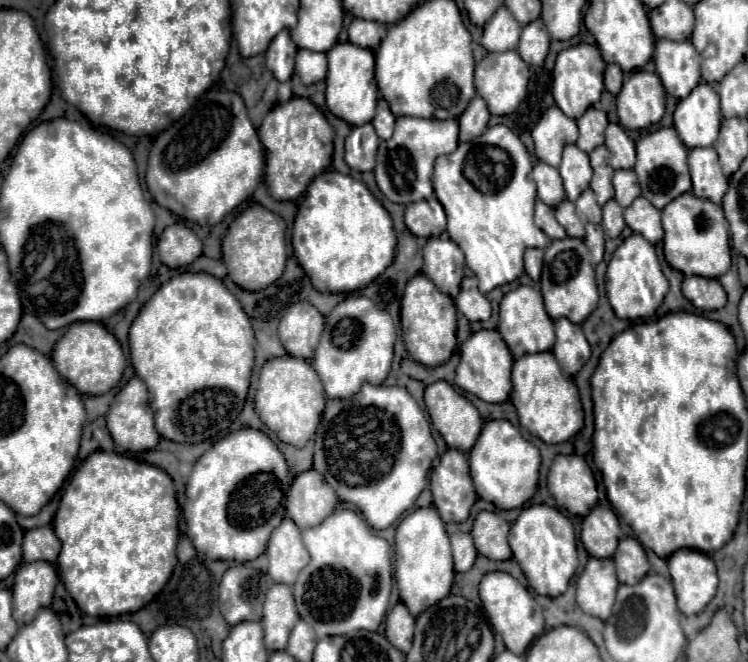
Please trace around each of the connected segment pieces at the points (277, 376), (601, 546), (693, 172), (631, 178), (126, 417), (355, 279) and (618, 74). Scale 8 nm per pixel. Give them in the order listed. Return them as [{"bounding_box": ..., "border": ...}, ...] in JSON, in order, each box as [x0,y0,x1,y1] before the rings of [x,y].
[{"bounding_box":[256,354,326,446],"border":[[[290,354],[282,358],[272,358],[268,360],[258,376],[258,390],[256,390],[256,414],[260,420],[276,432],[276,436],[292,446],[306,446],[306,442],[314,436],[324,404],[326,404],[326,394],[320,382],[320,376],[312,368],[308,360],[294,358]]]},{"bounding_box":[580,506,620,558],"border":[[[596,506],[582,520],[580,540],[590,556],[610,558],[616,551],[620,540],[620,524],[610,508]]]},{"bounding_box":[688,148,728,204],"border":[[[692,148],[688,154],[688,166],[694,196],[720,204],[728,188],[728,178],[720,170],[718,154],[714,152],[714,148]]]},{"bounding_box":[612,170,640,208],"border":[[[616,170],[612,176],[612,184],[614,184],[614,200],[626,208],[630,206],[638,196],[640,196],[640,188],[638,188],[638,176],[634,170]]]},{"bounding_box":[106,376,160,452],"border":[[[138,376],[130,378],[128,384],[124,388],[120,388],[118,394],[114,396],[110,410],[106,414],[106,428],[108,428],[110,436],[114,438],[116,446],[122,448],[124,452],[146,452],[158,444],[160,436],[154,430],[154,412],[148,404],[146,386],[142,384],[142,380],[138,380]]]},{"bounding_box":[292,170,396,292],"border":[[[326,170],[308,184],[300,200],[292,226],[292,246],[316,290],[354,292],[370,284],[392,264],[396,234],[390,214],[360,180]]]},{"bounding_box":[604,64,624,94],"border":[[[608,64],[604,70],[604,86],[610,94],[618,94],[624,82],[624,72],[616,64]]]}]

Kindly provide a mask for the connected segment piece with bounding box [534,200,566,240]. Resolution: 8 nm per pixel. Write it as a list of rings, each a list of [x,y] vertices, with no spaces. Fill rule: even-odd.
[[[536,200],[536,210],[534,210],[534,222],[542,232],[546,232],[552,240],[556,238],[566,238],[566,230],[558,224],[554,218],[554,208],[546,206],[542,200]]]

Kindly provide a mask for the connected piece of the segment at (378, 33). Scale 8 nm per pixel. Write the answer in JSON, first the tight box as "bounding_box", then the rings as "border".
{"bounding_box":[348,18,386,50],"border":[[[354,18],[352,24],[348,26],[348,36],[350,42],[360,46],[360,48],[370,48],[378,50],[378,44],[382,36],[386,34],[386,24],[374,22],[374,20],[364,20],[364,18]]]}

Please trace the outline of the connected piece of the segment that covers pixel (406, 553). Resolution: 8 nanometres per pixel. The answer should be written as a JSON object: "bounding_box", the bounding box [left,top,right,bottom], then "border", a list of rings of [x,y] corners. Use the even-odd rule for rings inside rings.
{"bounding_box":[394,506,454,616],"border":[[[434,506],[416,508],[396,528],[394,576],[398,584],[400,601],[406,604],[412,616],[418,616],[430,604],[436,604],[450,594],[450,586],[454,580],[450,540],[444,522],[440,520]]]}

